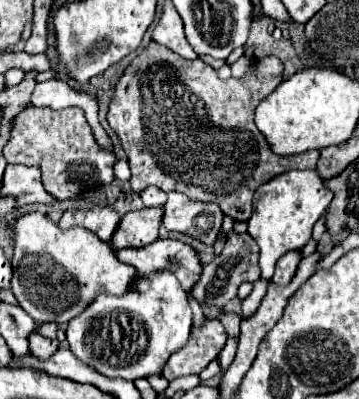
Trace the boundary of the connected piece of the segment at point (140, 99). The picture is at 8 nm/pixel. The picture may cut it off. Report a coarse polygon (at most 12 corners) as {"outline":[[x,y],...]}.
{"outline":[[150,41],[108,125],[130,185],[248,221],[260,185],[316,169],[254,125],[278,57],[222,81]]}

